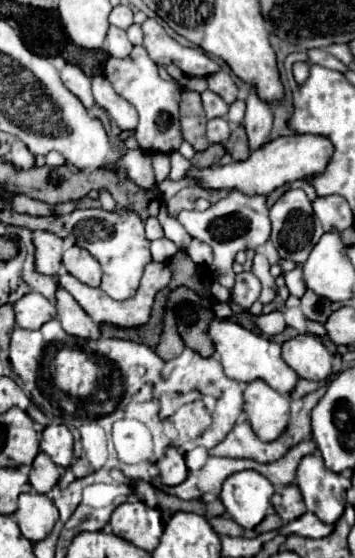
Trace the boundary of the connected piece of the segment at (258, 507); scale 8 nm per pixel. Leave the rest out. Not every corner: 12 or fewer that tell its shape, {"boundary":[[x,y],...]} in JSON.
{"boundary":[[255,470],[231,474],[227,514],[253,530],[271,510],[273,484]]}

